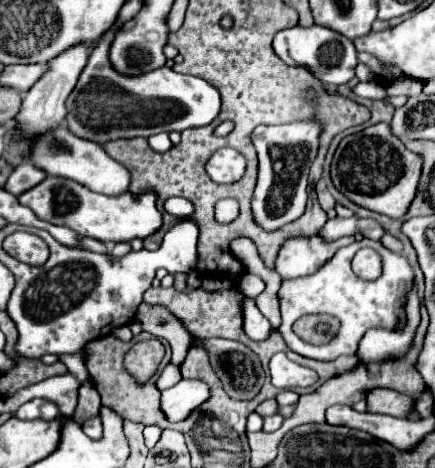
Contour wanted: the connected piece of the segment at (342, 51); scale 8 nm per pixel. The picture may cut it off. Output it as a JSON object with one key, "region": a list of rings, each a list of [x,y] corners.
{"region":[[[294,26],[290,30],[282,30],[274,38],[274,52],[290,66],[308,68],[320,82],[326,84],[346,84],[354,78],[354,68],[358,64],[358,52],[346,36],[326,28],[326,26]]]}

